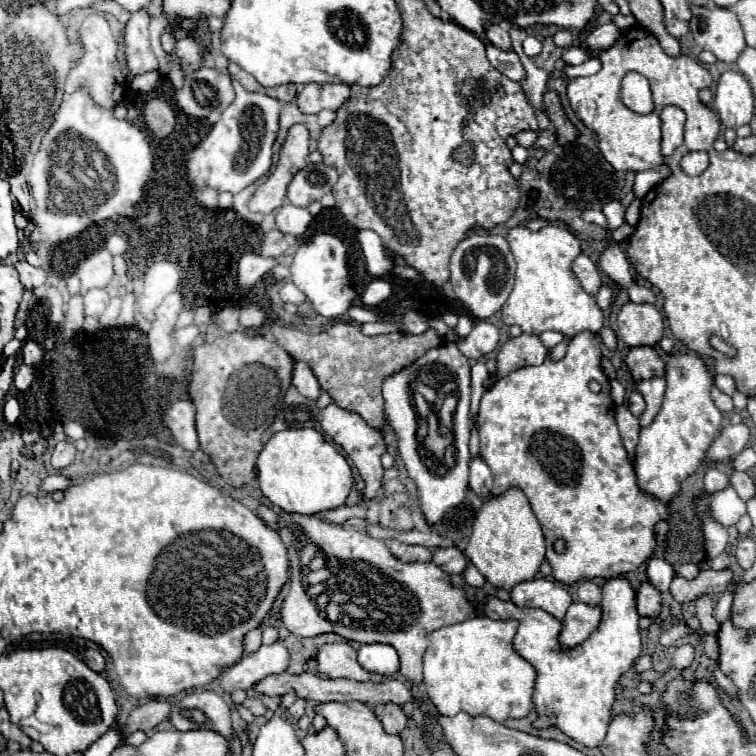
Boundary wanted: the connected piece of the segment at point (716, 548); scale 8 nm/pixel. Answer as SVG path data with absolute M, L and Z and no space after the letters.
M705 512L701 522L703 522L703 532L705 532L705 550L707 550L707 556L715 558L727 546L727 540L729 540L727 528L717 524L717 520L713 520L713 516L709 516L709 512Z

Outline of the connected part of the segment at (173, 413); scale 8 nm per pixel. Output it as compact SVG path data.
M179 400L165 412L165 424L173 438L189 452L199 450L197 428L195 428L195 406L191 400Z

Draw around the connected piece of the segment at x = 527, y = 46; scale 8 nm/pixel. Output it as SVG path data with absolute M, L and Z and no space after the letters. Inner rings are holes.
M527 36L525 42L523 42L523 50L525 50L525 54L529 58L533 58L533 56L537 56L541 52L541 42L535 36Z

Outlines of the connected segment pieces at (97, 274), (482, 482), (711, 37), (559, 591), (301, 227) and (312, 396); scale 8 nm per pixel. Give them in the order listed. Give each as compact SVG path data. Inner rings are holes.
M107 248L93 252L79 264L77 274L81 278L83 290L105 288L113 280L113 256Z
M481 454L471 458L471 462L469 462L469 488L475 490L475 494L481 498L491 496L493 474L491 474L489 466L485 464L485 460L481 458Z
M715 4L691 6L689 32L701 50L709 50L723 62L735 62L741 50L747 46L743 38L737 14L729 8L717 8Z
M527 580L511 590L511 602L523 608L541 608L561 620L571 604L569 592L553 580Z
M285 202L281 208L275 210L275 220L277 220L277 228L283 234L301 236L307 230L313 216L307 212L307 208L299 208L299 206Z
M295 362L295 370L293 370L293 386L309 400L317 400L321 396L321 388L319 382L313 374L313 370L309 368L309 364L305 362Z

